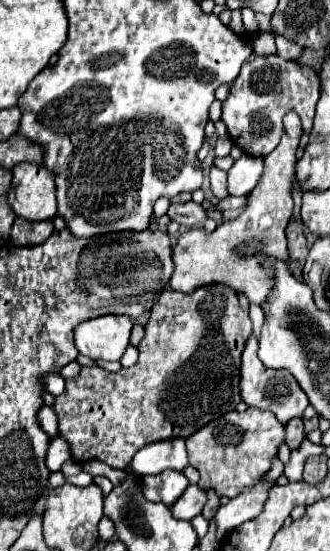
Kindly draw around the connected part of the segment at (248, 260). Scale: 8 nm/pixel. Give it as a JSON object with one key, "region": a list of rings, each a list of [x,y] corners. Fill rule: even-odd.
{"region":[[[288,111],[282,123],[284,123],[282,141],[272,153],[268,153],[268,157],[264,157],[262,177],[258,179],[258,185],[250,193],[248,205],[244,207],[242,215],[232,219],[230,223],[218,225],[212,233],[204,231],[202,227],[194,227],[176,239],[172,247],[174,271],[170,277],[170,287],[174,291],[190,293],[192,289],[198,289],[208,283],[224,283],[238,293],[246,293],[248,301],[258,305],[270,293],[274,285],[272,269],[264,269],[260,261],[266,255],[278,257],[280,261],[288,261],[284,229],[288,225],[294,205],[290,197],[290,187],[296,167],[296,149],[302,135],[300,117],[296,113]]]}

